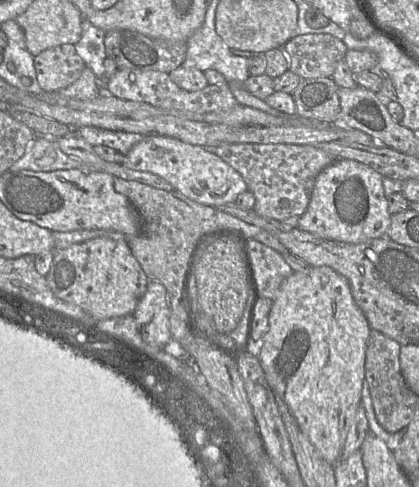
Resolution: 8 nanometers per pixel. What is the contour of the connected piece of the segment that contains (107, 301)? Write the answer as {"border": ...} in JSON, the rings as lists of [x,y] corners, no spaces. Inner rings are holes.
{"border":[[[99,237],[55,250],[45,276],[53,294],[97,320],[133,314],[147,290],[148,277],[125,239]]]}

